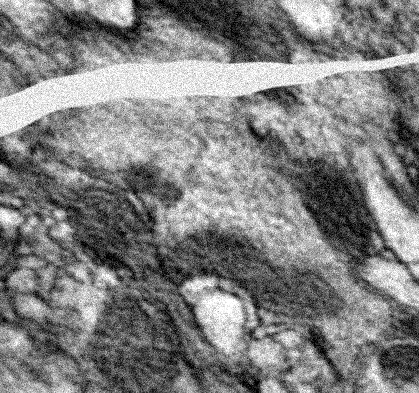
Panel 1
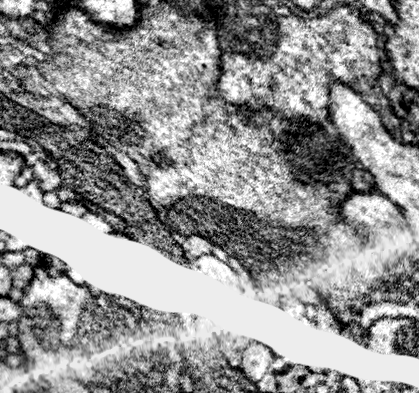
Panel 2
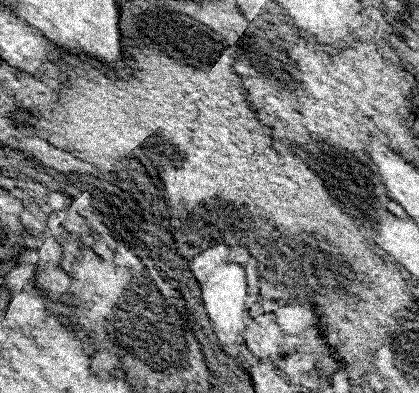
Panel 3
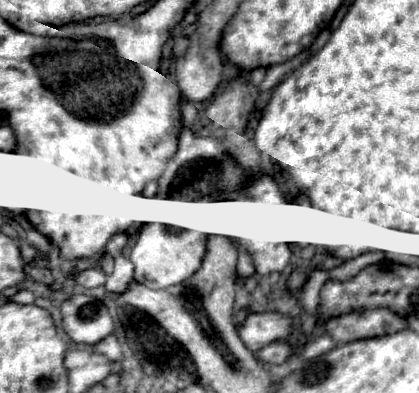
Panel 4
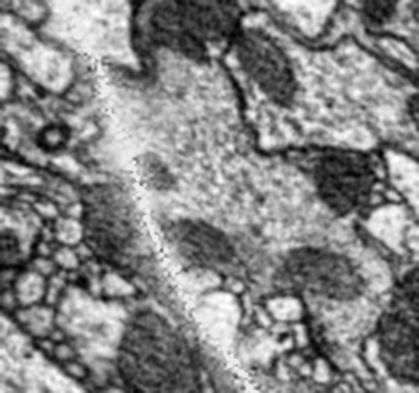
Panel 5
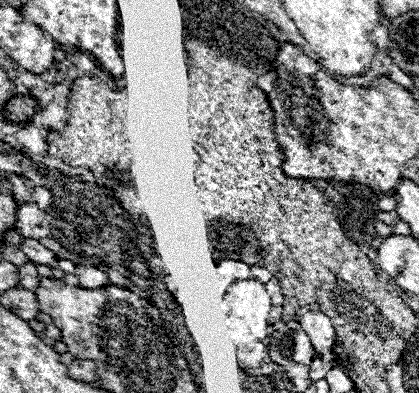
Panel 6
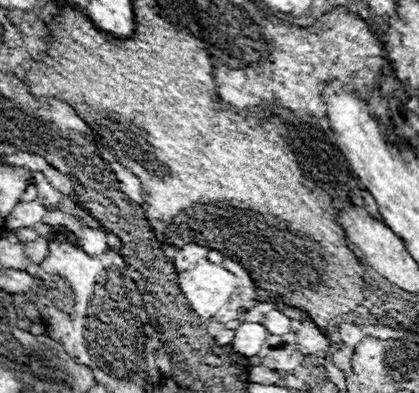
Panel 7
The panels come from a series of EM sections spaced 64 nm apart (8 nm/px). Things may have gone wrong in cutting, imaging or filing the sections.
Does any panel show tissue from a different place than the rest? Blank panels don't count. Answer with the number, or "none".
4

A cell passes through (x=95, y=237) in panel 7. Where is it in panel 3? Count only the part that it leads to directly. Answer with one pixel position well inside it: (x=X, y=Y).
(x=123, y=257)

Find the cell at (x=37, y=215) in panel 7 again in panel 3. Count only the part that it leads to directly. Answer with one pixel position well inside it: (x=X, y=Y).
(x=71, y=221)

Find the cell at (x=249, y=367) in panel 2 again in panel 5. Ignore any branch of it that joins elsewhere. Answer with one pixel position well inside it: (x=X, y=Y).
(x=255, y=347)

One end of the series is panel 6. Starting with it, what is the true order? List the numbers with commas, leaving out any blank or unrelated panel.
6, 5, 3, 1, 2, 7

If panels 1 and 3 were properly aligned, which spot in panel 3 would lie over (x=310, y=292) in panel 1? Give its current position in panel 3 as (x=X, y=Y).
(x=315, y=256)

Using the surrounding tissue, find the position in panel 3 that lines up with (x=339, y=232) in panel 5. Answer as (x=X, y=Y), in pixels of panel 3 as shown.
(x=355, y=245)

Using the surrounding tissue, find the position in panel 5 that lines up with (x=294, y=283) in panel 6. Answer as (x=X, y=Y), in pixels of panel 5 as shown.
(x=267, y=271)

